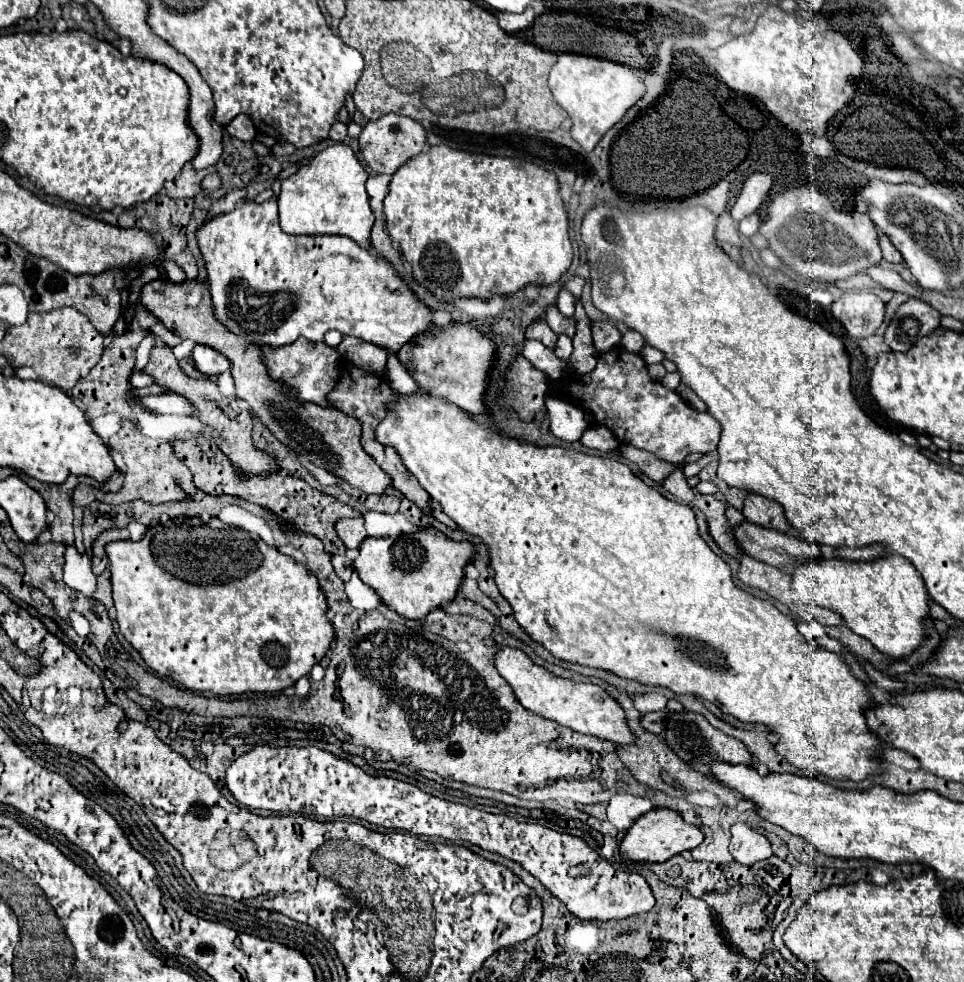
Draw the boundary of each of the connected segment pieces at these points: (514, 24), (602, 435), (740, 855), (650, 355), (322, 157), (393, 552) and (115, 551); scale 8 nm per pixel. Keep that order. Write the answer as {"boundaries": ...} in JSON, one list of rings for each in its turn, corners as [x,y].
{"boundaries":[[[[502,14],[502,30],[506,32],[518,32],[528,28],[534,22],[536,16],[514,16],[514,14]]],[[[590,426],[584,432],[584,436],[582,436],[580,442],[584,446],[594,448],[594,450],[600,450],[600,452],[612,452],[618,446],[616,436],[612,436],[612,432],[608,432],[608,428],[602,428],[602,426]]],[[[734,824],[730,854],[734,856],[736,862],[752,866],[760,860],[768,860],[772,856],[772,846],[764,834],[748,828],[746,824]]],[[[644,346],[642,350],[640,350],[640,356],[644,358],[644,362],[646,364],[656,364],[656,362],[664,362],[664,352],[660,352],[658,348],[652,348],[652,346]]],[[[332,144],[312,158],[312,162],[282,182],[278,196],[280,226],[288,234],[340,234],[352,238],[362,248],[370,248],[370,228],[374,214],[368,206],[364,182],[366,170],[346,144]]],[[[432,526],[396,538],[366,538],[354,570],[360,580],[376,590],[382,602],[402,618],[426,618],[432,610],[452,602],[464,580],[464,568],[472,562],[476,548],[472,542],[456,542]]],[[[156,524],[148,526],[148,532],[138,542],[108,542],[106,556],[122,636],[142,656],[148,668],[162,678],[184,684],[188,690],[214,692],[216,696],[280,692],[310,674],[312,666],[320,662],[334,640],[332,624],[326,618],[326,598],[320,592],[316,576],[310,574],[304,564],[246,530],[216,530],[208,524]]]]}

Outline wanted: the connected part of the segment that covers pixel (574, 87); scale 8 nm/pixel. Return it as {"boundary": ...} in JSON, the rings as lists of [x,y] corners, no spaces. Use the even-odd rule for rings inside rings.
{"boundary":[[[560,54],[550,72],[548,84],[554,100],[572,118],[572,138],[586,152],[590,152],[598,144],[602,134],[612,128],[612,124],[616,124],[624,116],[624,112],[644,94],[644,84],[632,68],[580,54]]]}

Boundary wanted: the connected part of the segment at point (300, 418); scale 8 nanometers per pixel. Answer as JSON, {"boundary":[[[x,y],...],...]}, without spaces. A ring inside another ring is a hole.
{"boundary":[[[152,280],[142,286],[140,302],[174,334],[180,338],[188,338],[196,344],[204,344],[216,348],[232,362],[232,378],[236,386],[236,396],[248,402],[250,410],[256,418],[282,442],[292,446],[304,462],[320,466],[334,476],[346,480],[354,488],[360,488],[366,494],[382,494],[390,486],[390,476],[380,470],[380,466],[364,452],[360,446],[360,424],[352,416],[344,414],[338,408],[316,408],[308,404],[308,408],[300,408],[300,404],[292,404],[288,396],[280,396],[280,388],[272,384],[272,376],[268,376],[268,368],[264,368],[260,360],[260,348],[248,344],[246,340],[232,334],[224,324],[214,318],[210,292],[206,284],[198,284],[196,280],[186,280],[182,284],[174,284],[170,280]]]}

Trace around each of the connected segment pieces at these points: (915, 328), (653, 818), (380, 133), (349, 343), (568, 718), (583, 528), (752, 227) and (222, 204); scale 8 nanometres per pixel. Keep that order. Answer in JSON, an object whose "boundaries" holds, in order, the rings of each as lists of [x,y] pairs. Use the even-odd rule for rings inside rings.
{"boundaries":[[[[908,298],[894,314],[884,334],[884,342],[896,352],[906,352],[914,342],[936,330],[940,326],[940,318],[942,314],[924,300]]],[[[652,808],[650,812],[640,816],[640,820],[636,820],[636,824],[632,824],[632,828],[626,832],[620,844],[620,852],[634,862],[664,862],[684,850],[696,848],[700,842],[702,842],[700,828],[688,824],[680,816],[680,812],[668,808]]],[[[386,114],[380,120],[366,122],[366,126],[360,132],[360,152],[366,160],[366,164],[376,172],[376,174],[394,174],[398,166],[402,166],[408,158],[416,156],[426,140],[424,128],[408,118],[408,116],[398,116],[398,114]]],[[[344,336],[344,340],[338,346],[340,356],[346,360],[352,360],[356,366],[364,368],[366,372],[382,374],[386,366],[386,352],[382,348],[376,348],[374,344],[368,344],[354,336]]],[[[500,648],[494,654],[494,664],[500,676],[510,684],[516,700],[530,712],[554,720],[566,728],[572,728],[582,734],[598,736],[602,740],[610,740],[614,744],[632,744],[634,736],[626,726],[626,716],[620,704],[606,694],[604,688],[586,682],[574,682],[570,678],[560,678],[546,668],[534,664],[522,650],[518,648]]],[[[430,394],[400,396],[400,400],[392,406],[390,414],[378,424],[376,440],[380,444],[394,446],[404,466],[418,478],[422,488],[442,504],[442,510],[468,534],[480,536],[484,540],[490,550],[490,568],[494,570],[494,580],[498,582],[500,594],[510,602],[516,622],[534,642],[542,644],[554,658],[602,668],[616,676],[638,680],[642,684],[666,686],[676,694],[702,696],[722,706],[724,714],[732,714],[742,722],[766,724],[778,736],[776,752],[780,752],[790,764],[798,768],[822,772],[830,778],[852,778],[856,782],[872,772],[878,772],[876,746],[880,744],[880,740],[868,730],[864,720],[864,708],[874,704],[874,698],[866,692],[866,686],[854,678],[854,674],[838,654],[820,648],[812,640],[804,640],[792,618],[778,612],[768,600],[760,600],[732,582],[730,566],[720,556],[716,556],[710,546],[700,538],[696,518],[690,506],[664,498],[658,490],[644,484],[640,476],[630,472],[626,464],[614,458],[588,456],[576,450],[554,446],[540,448],[534,444],[518,442],[514,438],[504,438],[490,428],[474,424],[458,406]]],[[[752,214],[752,216],[748,216],[746,220],[742,220],[742,222],[740,222],[738,230],[740,230],[740,234],[742,234],[742,236],[752,238],[754,234],[758,234],[760,226],[762,226],[762,218],[760,218],[758,214]]],[[[234,188],[232,192],[228,192],[226,196],[218,198],[212,206],[210,206],[210,212],[208,212],[208,218],[216,216],[216,214],[222,214],[222,212],[230,212],[232,208],[236,208],[236,204],[240,200],[246,198],[246,188]]]]}

